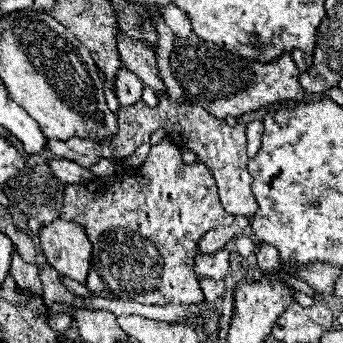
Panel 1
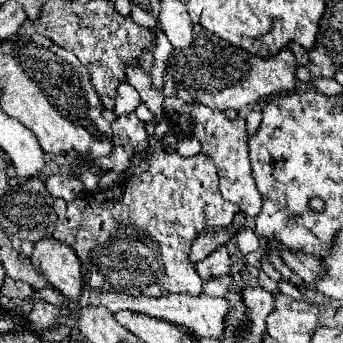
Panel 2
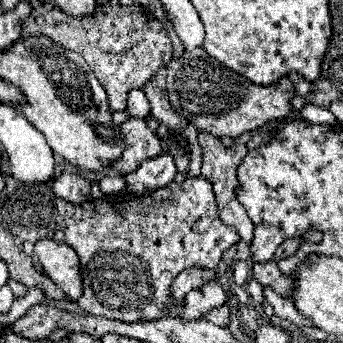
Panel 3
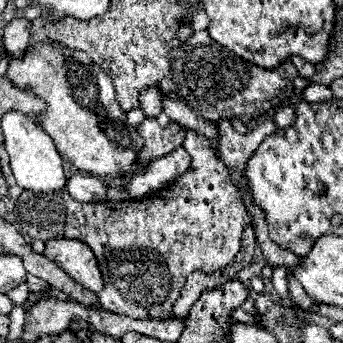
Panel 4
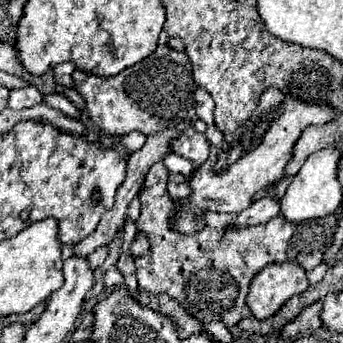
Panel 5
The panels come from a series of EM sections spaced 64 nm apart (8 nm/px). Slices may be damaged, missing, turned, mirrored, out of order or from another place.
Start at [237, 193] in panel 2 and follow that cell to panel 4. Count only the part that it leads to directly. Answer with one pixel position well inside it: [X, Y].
[235, 149]

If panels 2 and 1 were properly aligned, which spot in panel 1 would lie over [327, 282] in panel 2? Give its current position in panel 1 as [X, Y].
[329, 283]

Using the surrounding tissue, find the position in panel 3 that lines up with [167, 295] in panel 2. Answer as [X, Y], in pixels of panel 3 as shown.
[156, 319]

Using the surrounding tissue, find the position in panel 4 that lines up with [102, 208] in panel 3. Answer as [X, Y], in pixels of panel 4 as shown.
[112, 202]

